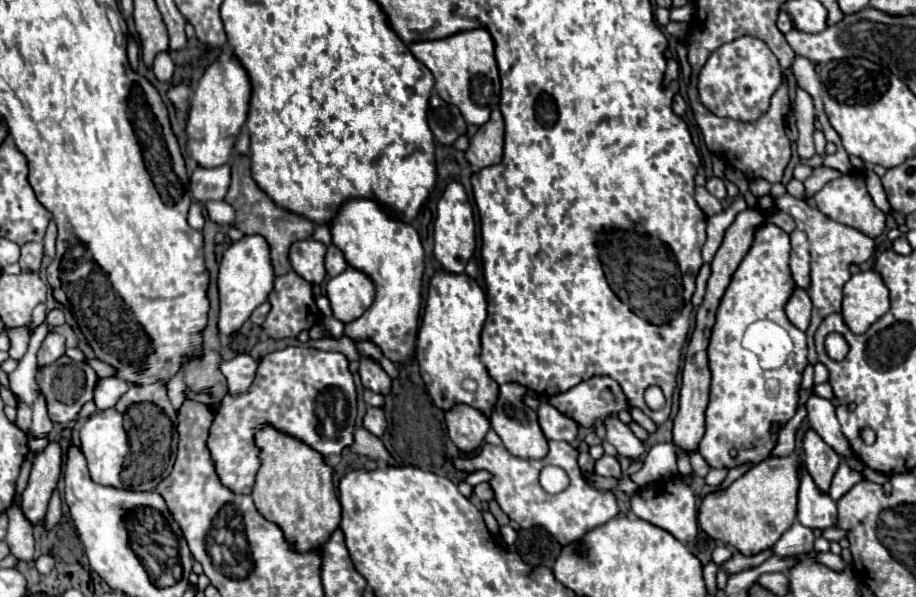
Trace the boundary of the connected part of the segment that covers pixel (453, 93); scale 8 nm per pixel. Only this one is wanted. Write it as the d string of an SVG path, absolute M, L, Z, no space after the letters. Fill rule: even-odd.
M485 28L463 30L459 34L453 34L441 40L413 42L409 44L409 50L435 76L435 92L443 100L447 100L447 94L449 94L451 104L455 104L461 110L467 124L481 126L489 120L493 106L499 104L501 84L499 84L495 54L493 54L493 38Z

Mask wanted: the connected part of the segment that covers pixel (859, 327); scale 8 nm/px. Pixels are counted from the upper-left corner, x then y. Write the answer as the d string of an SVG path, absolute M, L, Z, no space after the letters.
M875 270L853 274L843 286L841 316L853 334L863 334L889 310L889 290Z

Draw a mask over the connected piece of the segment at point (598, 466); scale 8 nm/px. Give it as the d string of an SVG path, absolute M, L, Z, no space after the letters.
M603 454L599 460L595 460L595 474L619 478L619 476L621 476L621 466L619 466L617 458Z

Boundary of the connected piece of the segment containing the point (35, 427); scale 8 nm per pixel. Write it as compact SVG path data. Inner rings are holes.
M39 396L33 402L33 424L31 424L31 434L39 434L39 436L49 436L49 432L53 430L53 424L47 416L47 404L45 398Z

